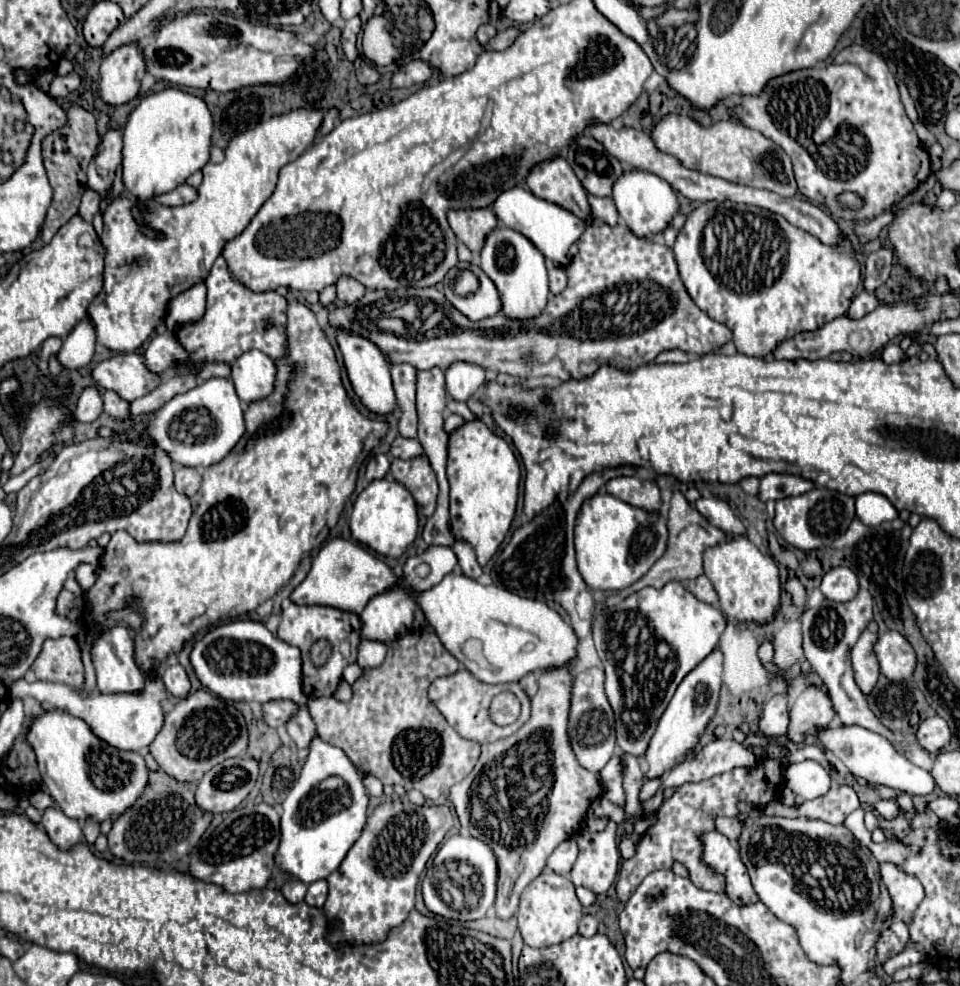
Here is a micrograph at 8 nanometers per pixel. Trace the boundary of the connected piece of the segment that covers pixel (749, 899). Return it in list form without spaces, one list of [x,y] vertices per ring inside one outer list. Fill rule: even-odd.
[[[718,831],[706,833],[702,837],[702,843],[704,843],[704,861],[726,877],[726,893],[734,899],[734,903],[736,905],[756,903],[758,895],[754,893],[748,869],[740,859],[738,847],[734,847],[732,841]]]

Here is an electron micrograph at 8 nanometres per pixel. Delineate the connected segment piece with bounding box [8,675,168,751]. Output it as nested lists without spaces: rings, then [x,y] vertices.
[[[148,675],[144,689],[134,691],[134,693],[112,693],[112,695],[96,693],[90,697],[82,697],[64,683],[48,683],[48,681],[28,683],[26,679],[18,679],[10,683],[8,693],[11,699],[23,701],[26,724],[32,715],[60,709],[60,711],[66,711],[84,719],[102,741],[124,751],[140,751],[140,749],[146,749],[154,741],[164,721],[162,701],[168,697],[168,691],[160,675]]]

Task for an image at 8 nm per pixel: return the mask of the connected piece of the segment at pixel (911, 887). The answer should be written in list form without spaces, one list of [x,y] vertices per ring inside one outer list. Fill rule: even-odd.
[[[882,863],[880,873],[882,873],[884,883],[894,883],[894,885],[886,885],[886,887],[889,894],[892,895],[896,917],[908,925],[912,921],[910,915],[914,913],[914,909],[920,905],[920,901],[924,897],[922,883],[892,863]]]

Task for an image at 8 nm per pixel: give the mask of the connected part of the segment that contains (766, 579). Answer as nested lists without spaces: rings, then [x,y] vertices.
[[[734,537],[722,545],[706,549],[704,573],[710,577],[720,599],[720,609],[726,613],[728,621],[766,625],[776,617],[780,609],[778,567],[770,555],[762,555],[748,539]]]

